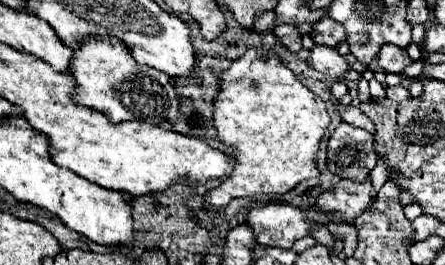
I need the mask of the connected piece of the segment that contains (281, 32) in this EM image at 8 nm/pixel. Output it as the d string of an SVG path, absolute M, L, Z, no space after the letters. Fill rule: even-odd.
M281 24L281 26L275 26L273 34L277 36L277 40L287 46L291 52L299 52L301 50L301 34L297 32L295 26L287 26L287 24Z

